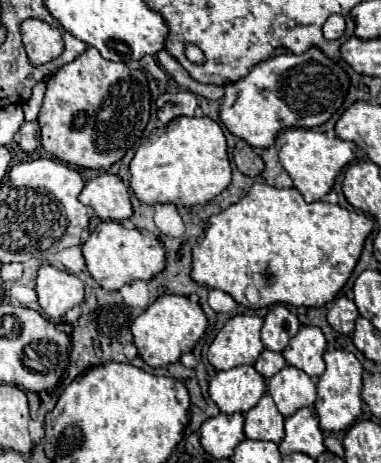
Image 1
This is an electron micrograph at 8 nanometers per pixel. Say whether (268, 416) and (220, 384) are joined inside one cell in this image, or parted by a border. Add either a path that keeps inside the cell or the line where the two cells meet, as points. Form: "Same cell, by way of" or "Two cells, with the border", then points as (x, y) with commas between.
Two cells, with the border (244, 415), (248, 410), (254, 408), (260, 401), (260, 398), (267, 393)

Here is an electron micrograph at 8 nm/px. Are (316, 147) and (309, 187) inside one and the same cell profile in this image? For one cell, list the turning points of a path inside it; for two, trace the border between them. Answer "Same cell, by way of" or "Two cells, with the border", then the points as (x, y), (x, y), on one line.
Same cell, by way of (300, 164)

